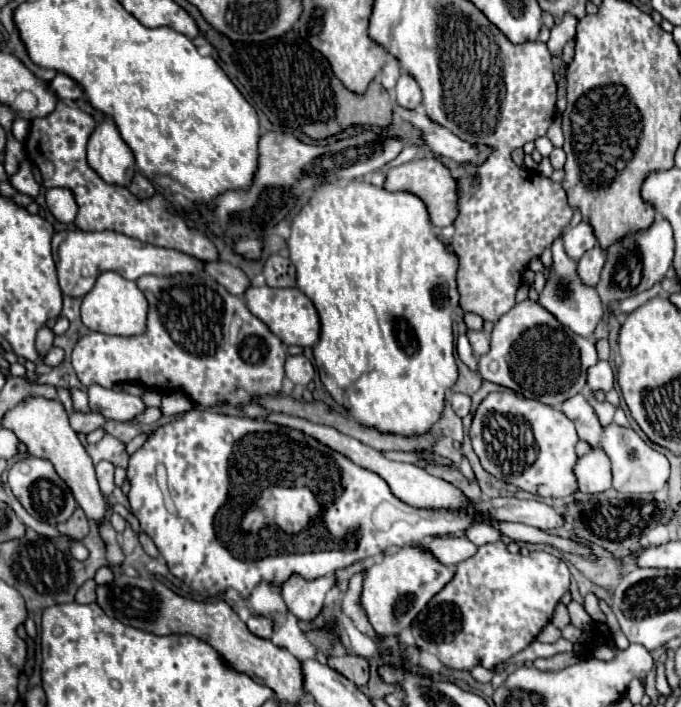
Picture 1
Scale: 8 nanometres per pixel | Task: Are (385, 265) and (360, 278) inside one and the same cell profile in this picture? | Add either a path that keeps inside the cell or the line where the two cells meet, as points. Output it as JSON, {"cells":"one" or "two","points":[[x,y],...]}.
{"cells":"one","points":[[377,266],[371,283]]}

